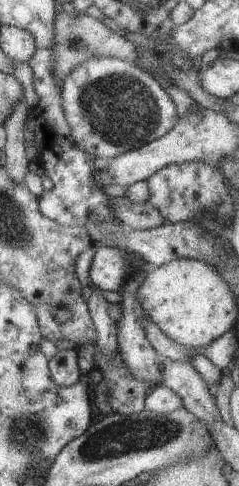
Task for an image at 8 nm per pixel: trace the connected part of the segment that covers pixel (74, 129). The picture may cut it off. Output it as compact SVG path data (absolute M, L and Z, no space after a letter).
M98 56L66 75L61 87L62 107L70 125L70 139L92 157L112 159L160 139L178 124L172 97L164 87L132 61Z

